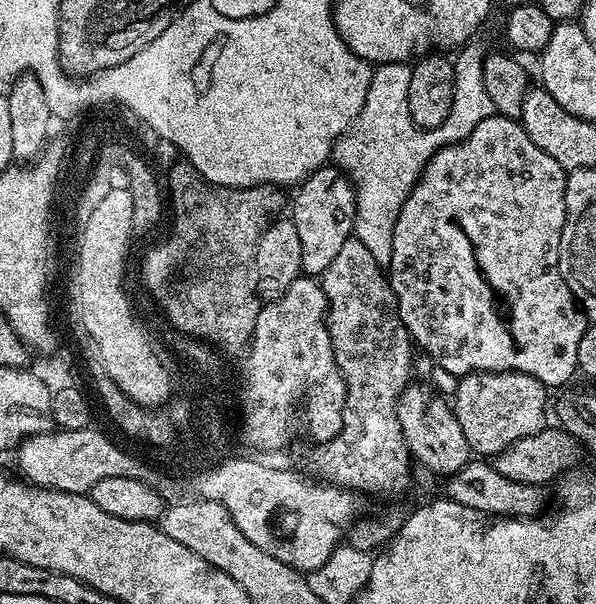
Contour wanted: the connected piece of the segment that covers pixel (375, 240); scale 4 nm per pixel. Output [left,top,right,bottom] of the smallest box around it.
[332,43,496,267]

